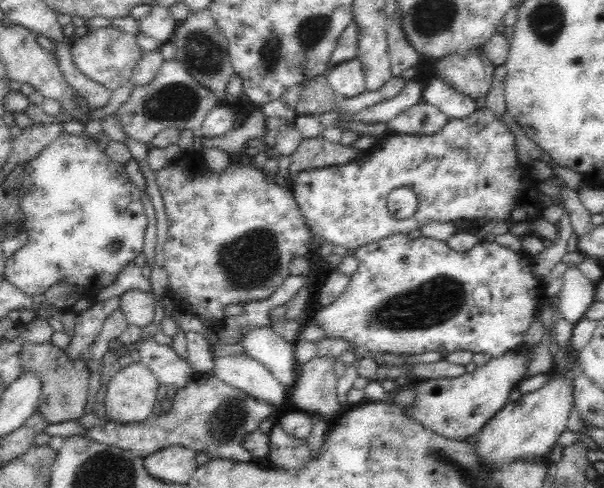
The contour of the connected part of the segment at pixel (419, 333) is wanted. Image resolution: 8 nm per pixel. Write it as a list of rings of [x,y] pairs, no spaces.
[[[398,232],[387,235],[382,239],[373,241],[370,244],[362,244],[360,247],[352,249],[352,256],[357,260],[357,270],[349,275],[349,282],[343,294],[336,298],[330,305],[321,306],[316,313],[309,319],[309,324],[320,327],[324,330],[326,338],[342,339],[354,348],[356,354],[356,362],[372,353],[388,353],[388,354],[423,354],[425,352],[435,351],[446,356],[452,351],[472,351],[475,353],[488,353],[493,358],[502,357],[506,353],[517,351],[524,342],[525,332],[529,329],[534,320],[534,314],[538,305],[542,303],[545,297],[542,281],[535,278],[532,274],[532,259],[523,252],[515,252],[496,242],[486,242],[483,239],[474,244],[468,251],[454,251],[446,241],[424,237],[422,235],[406,235]]]

